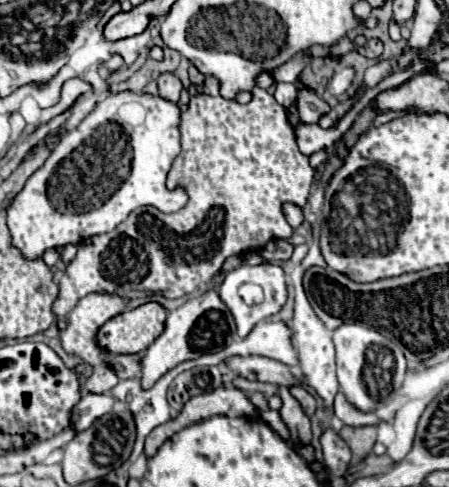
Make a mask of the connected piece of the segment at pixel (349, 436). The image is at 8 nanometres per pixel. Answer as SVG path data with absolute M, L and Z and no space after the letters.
M374 425L342 427L340 429L340 437L348 443L348 447L352 449L354 455L366 457L372 451L374 443L376 443L376 427Z

